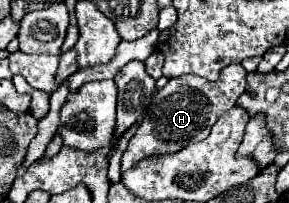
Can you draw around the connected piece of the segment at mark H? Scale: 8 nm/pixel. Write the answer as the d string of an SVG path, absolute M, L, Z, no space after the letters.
M241 64L225 66L215 82L209 82L199 76L179 76L169 80L161 90L157 90L151 98L147 114L139 124L137 132L127 144L127 150L121 158L121 170L129 170L139 160L153 154L171 154L187 144L199 142L207 138L213 122L225 114L229 108L237 104L237 98L245 92L245 68Z

